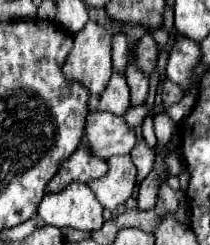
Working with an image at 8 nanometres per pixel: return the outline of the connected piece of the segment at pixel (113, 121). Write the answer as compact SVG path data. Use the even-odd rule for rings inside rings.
M90 110L86 114L84 142L88 142L92 156L108 160L110 156L130 154L132 146L136 144L136 132L128 128L124 118L110 112Z

